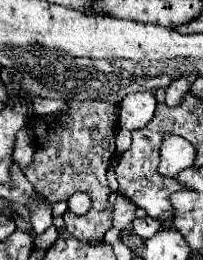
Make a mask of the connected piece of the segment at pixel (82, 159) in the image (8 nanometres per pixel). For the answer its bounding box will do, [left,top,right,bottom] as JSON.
[23,100,119,242]

